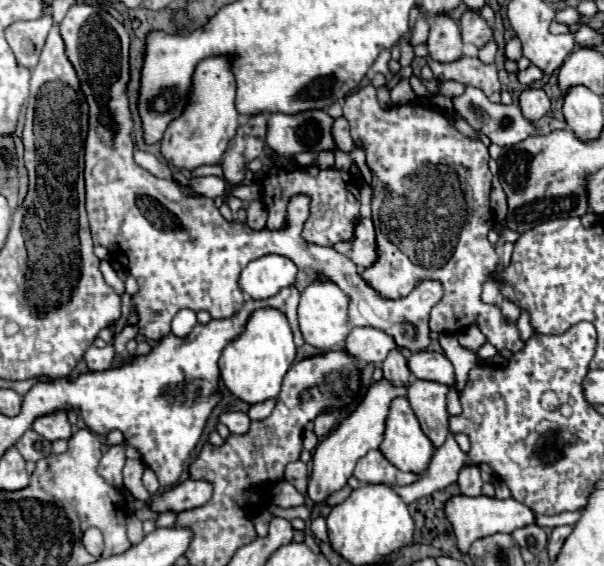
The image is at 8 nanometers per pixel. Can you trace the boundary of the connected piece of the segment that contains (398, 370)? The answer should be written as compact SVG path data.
M392 349L382 363L382 371L386 379L392 379L392 383L410 383L410 367L408 359L402 355L400 349Z

